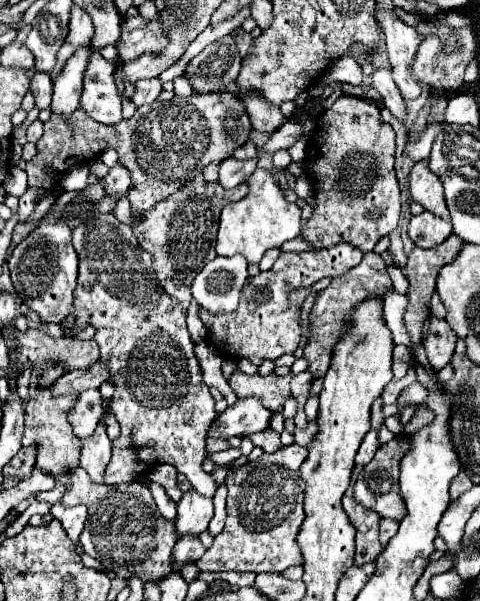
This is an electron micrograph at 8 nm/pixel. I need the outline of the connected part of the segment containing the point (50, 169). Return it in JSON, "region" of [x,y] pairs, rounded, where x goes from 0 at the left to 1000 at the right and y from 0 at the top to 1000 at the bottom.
{"region":[[[396,158],[396,161],[363,161],[358,168],[325,165],[313,175],[288,178],[271,198],[254,198],[242,208],[208,208],[204,201],[192,201],[192,195],[175,181],[163,181],[163,188],[150,191],[150,205],[154,205],[154,221],[146,225],[146,215],[133,205],[133,198],[125,191],[108,191],[104,201],[92,205],[92,225],[75,238],[79,258],[54,271],[58,311],[79,314],[75,338],[83,338],[88,328],[117,308],[117,291],[138,288],[158,271],[188,271],[229,245],[229,248],[242,248],[250,261],[250,275],[263,278],[275,291],[267,334],[279,358],[317,351],[333,331],[342,334],[363,318],[383,311],[392,301],[417,291],[429,275],[463,271],[475,261],[483,261],[488,248],[508,241],[521,231],[521,218],[525,218],[508,171],[492,158]]]}

